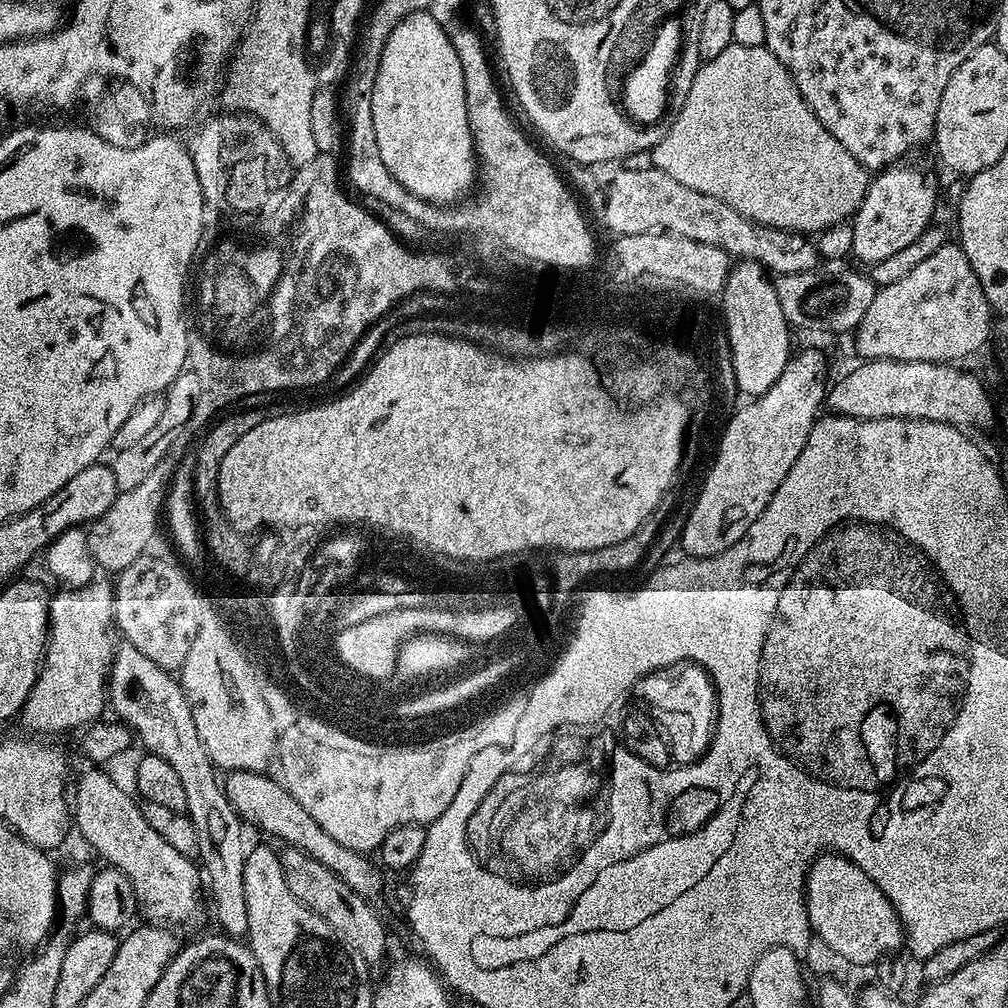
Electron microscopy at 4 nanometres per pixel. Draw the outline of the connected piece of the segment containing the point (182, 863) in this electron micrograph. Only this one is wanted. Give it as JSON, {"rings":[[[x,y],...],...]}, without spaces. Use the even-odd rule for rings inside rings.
{"rings":[[[92,770],[96,772],[88,772],[76,784],[76,800],[74,796],[74,824],[80,832],[84,835],[84,840],[101,856],[105,865],[117,868],[122,874],[126,874],[126,878],[130,878],[130,884],[134,886],[136,894],[136,903],[142,916],[145,916],[145,921],[151,922],[156,926],[177,926],[176,924],[200,924],[204,920],[204,904],[200,901],[200,888],[202,892],[202,872],[199,867],[189,857],[178,854],[178,850],[174,850],[174,846],[170,846],[170,842],[166,842],[166,838],[162,838],[162,834],[158,834],[158,830],[154,830],[154,826],[150,826],[150,822],[146,822],[144,817],[144,809],[138,803],[136,805],[137,797],[131,791],[127,792],[120,784],[115,784],[110,777],[104,773],[104,770]]]}

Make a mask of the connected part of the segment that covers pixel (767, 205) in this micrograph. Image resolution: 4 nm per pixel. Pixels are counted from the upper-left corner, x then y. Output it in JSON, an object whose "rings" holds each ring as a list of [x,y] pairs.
{"rings":[[[733,43],[726,46],[726,50],[722,50],[722,54],[718,54],[718,58],[701,63],[700,69],[696,71],[694,82],[690,86],[690,94],[686,94],[686,102],[682,106],[682,110],[676,115],[676,120],[670,126],[667,134],[656,143],[655,148],[651,149],[651,156],[651,163],[670,178],[676,179],[683,186],[690,186],[690,190],[698,190],[702,194],[710,194],[714,198],[726,202],[738,214],[746,217],[752,223],[765,224],[768,228],[784,228],[787,232],[801,234],[819,234],[834,227],[835,224],[843,224],[855,216],[858,206],[866,194],[870,179],[869,173],[851,156],[846,150],[846,146],[842,146],[842,142],[838,142],[838,138],[834,138],[834,134],[830,134],[830,130],[826,130],[826,126],[822,126],[822,122],[818,122],[818,118],[814,118],[814,114],[810,110],[810,106],[806,106],[798,86],[790,78],[786,66],[782,66],[782,62],[778,62],[778,58],[774,58],[774,54],[769,48],[738,46]]]}

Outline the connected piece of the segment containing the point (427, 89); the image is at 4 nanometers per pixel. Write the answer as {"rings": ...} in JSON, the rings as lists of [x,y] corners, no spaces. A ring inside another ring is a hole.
{"rings":[[[420,10],[420,12],[412,12],[405,20],[403,18],[397,19],[394,30],[382,50],[382,62],[378,66],[378,78],[374,82],[372,109],[374,110],[374,134],[378,138],[378,154],[382,158],[382,162],[386,162],[386,170],[390,170],[393,178],[407,192],[413,192],[419,200],[430,204],[452,206],[457,203],[455,200],[459,196],[465,195],[464,197],[467,197],[473,191],[474,181],[478,176],[478,165],[476,150],[472,142],[470,122],[466,114],[466,82],[462,78],[462,62],[458,62],[458,54],[446,34],[446,30],[442,30],[442,26],[438,26],[438,22],[428,11]]]}

